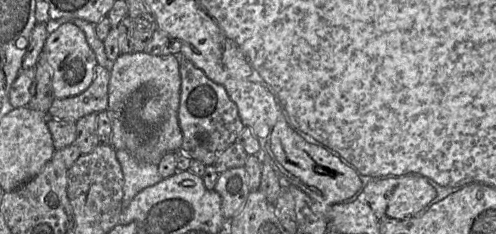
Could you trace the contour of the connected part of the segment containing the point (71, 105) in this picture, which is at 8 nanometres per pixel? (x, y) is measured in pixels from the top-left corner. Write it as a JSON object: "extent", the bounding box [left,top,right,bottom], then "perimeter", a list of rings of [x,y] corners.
{"extent":[49,65,110,121],"perimeter":[[[96,65],[95,76],[90,86],[82,93],[67,98],[54,98],[49,118],[77,121],[91,113],[107,111],[110,71]]]}

